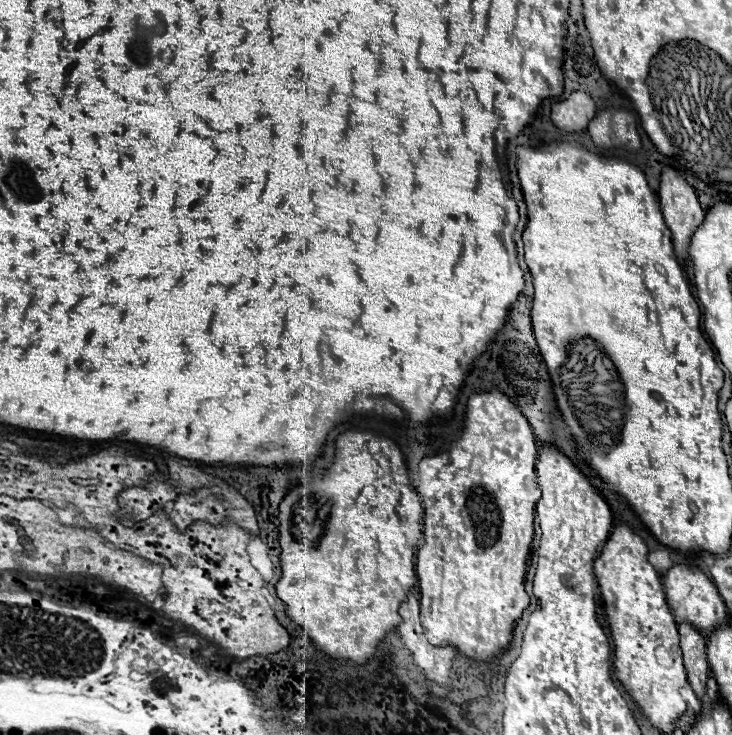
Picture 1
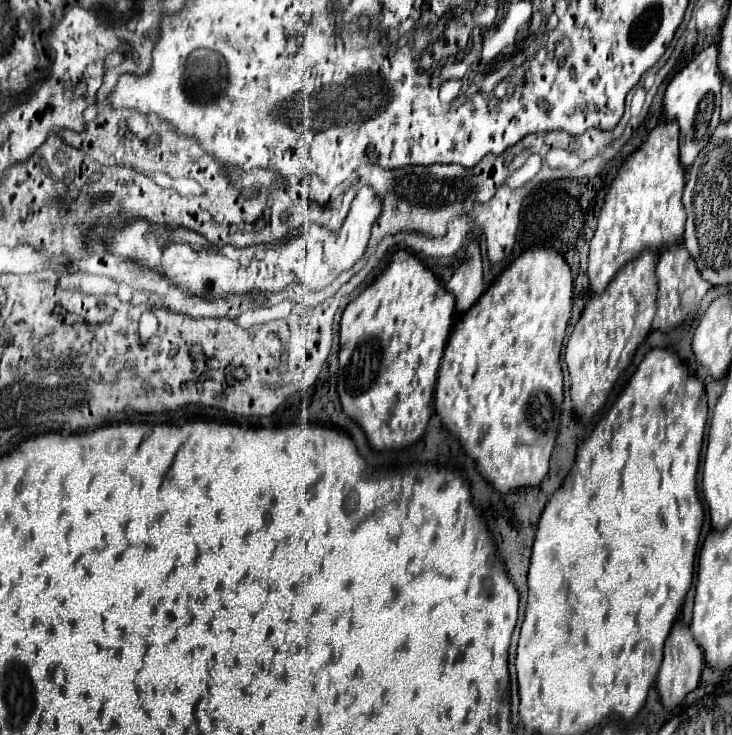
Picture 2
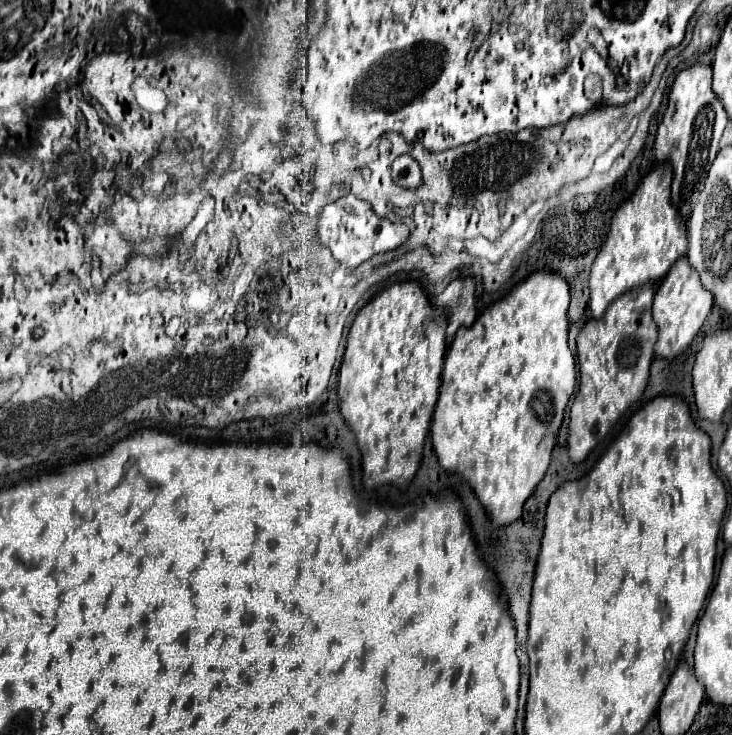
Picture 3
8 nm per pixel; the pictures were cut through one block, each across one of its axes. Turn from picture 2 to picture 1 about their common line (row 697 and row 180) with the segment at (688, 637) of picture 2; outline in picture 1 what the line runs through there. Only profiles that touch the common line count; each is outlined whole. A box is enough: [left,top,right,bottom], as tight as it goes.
[660,166,704,264]

